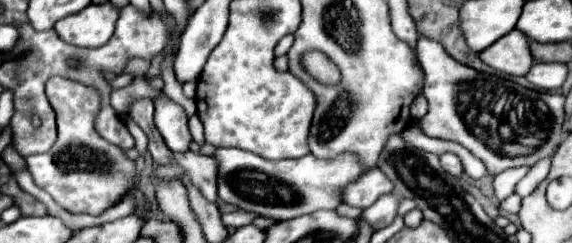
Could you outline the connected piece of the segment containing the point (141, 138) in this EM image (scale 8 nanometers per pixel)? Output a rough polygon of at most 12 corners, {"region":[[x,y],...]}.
{"region":[[131,119],[126,126],[142,155],[147,151],[148,137]]}

